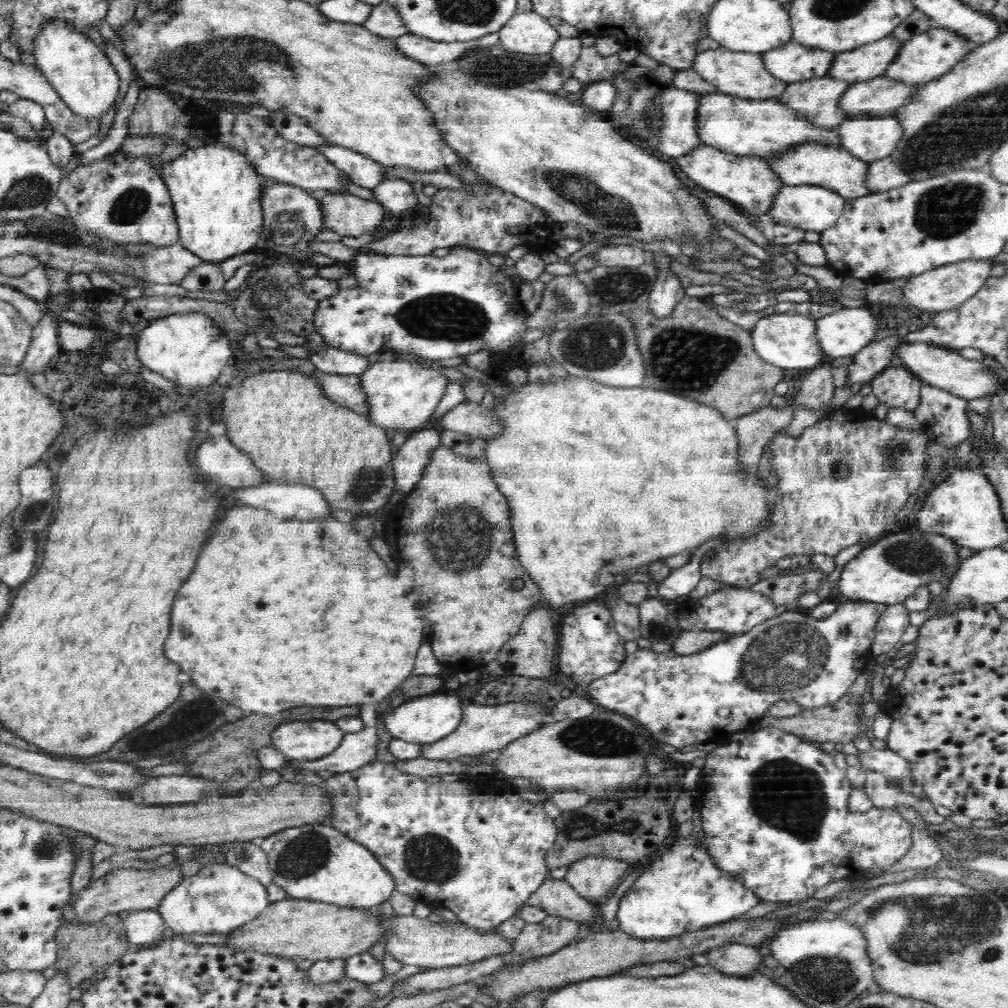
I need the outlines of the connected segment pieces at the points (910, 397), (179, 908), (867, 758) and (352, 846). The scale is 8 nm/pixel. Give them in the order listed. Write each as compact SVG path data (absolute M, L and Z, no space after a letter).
M898 360L884 368L870 382L873 393L888 408L902 407L913 411L918 406L924 381Z
M210 862L166 894L158 912L165 921L168 932L230 934L254 921L271 904L267 886L257 878L224 863Z
M888 748L879 750L872 749L865 753L858 754L861 758L863 767L881 772L891 778L900 780L910 780L912 785L916 785L913 764L904 758L900 753Z
M312 823L286 829L258 841L266 852L274 884L283 888L291 898L318 899L322 902L348 907L374 907L389 899L395 889L394 877L367 846L348 838L328 823Z

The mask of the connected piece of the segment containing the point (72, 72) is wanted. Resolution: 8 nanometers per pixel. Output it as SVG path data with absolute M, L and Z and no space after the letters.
M45 17L32 38L32 50L37 68L76 114L104 115L115 102L120 87L115 67L86 31L78 30L68 19Z

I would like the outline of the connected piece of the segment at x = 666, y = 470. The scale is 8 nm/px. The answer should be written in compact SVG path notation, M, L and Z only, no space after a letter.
M570 378L553 380L554 386L529 384L511 395L505 403L496 406L502 419L506 419L506 434L498 440L487 442L489 465L494 474L494 481L502 494L508 499L512 518L514 546L522 567L538 585L541 600L548 608L562 610L572 604L596 599L604 590L614 587L614 578L631 568L639 568L654 560L666 559L678 554L686 554L698 549L704 542L713 538L733 541L748 538L773 527L773 518L777 513L779 486L768 488L766 481L758 476L744 474L742 468L742 441L736 431L736 420L728 419L714 406L698 404L692 398L682 398L666 390L654 390L652 387L615 387L588 380Z

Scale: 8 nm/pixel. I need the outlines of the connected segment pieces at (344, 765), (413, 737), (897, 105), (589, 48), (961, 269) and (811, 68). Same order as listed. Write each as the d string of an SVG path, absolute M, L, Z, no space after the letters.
M361 705L358 716L364 726L358 732L344 733L338 746L322 758L301 761L310 771L330 770L333 776L338 773L358 770L378 758L378 728L374 705Z
M450 694L422 696L422 698L416 698L416 700L410 700L410 702L405 700L384 716L385 727L393 737L429 745L447 737L458 728L463 719L463 705L458 696L450 696Z
M884 74L866 81L854 83L841 100L843 109L850 114L889 114L909 105L917 92L924 88L922 83L906 83Z
M593 35L582 36L580 56L574 60L570 69L570 77L587 85L603 79L615 79L624 69L618 52L604 56L596 48Z
M968 259L952 264L945 264L928 272L909 277L904 286L904 296L908 304L914 305L924 311L942 312L961 305L969 298L972 298L991 277L990 264L988 259Z
M795 40L764 53L770 73L788 83L826 77L834 68L837 54L836 50L806 46Z

